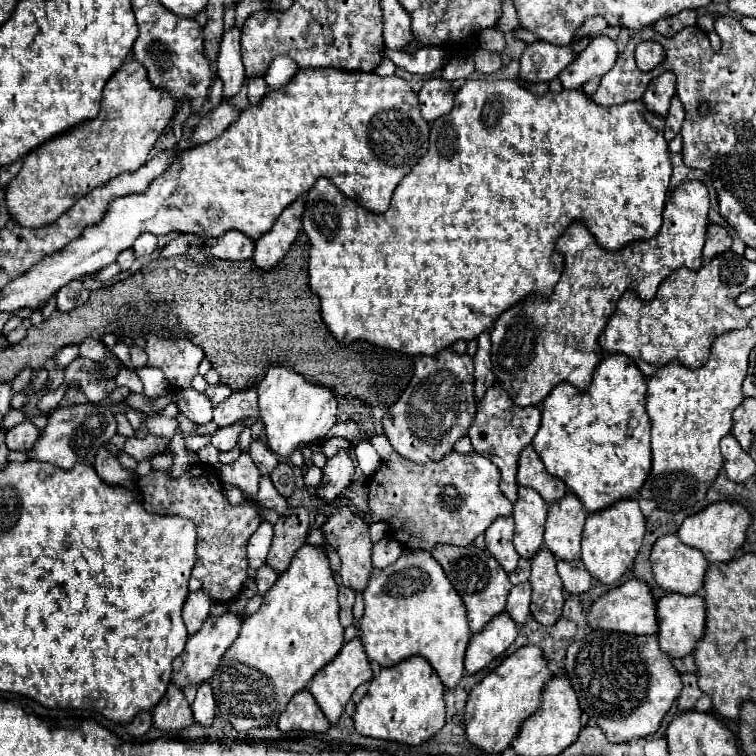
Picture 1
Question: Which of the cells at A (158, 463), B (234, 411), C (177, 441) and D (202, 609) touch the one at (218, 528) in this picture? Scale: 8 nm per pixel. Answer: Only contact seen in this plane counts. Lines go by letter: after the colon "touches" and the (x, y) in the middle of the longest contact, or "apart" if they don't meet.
A: touches (159, 470)
B: apart
C: touches (183, 474)
D: touches (208, 594)

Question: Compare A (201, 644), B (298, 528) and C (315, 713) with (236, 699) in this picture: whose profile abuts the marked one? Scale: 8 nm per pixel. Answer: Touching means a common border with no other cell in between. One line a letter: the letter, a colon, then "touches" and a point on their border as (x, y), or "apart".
A: touches (225, 651)
B: touches (291, 559)
C: touches (288, 703)

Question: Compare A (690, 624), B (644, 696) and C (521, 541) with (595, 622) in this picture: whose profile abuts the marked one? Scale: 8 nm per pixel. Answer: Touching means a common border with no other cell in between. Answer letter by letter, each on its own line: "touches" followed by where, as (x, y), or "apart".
A: touches (656, 617)
B: touches (622, 631)
C: apart

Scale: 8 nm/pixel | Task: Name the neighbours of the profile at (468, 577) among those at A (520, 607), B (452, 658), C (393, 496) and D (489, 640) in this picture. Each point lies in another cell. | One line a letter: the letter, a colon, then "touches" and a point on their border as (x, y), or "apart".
A: touches (507, 598)
B: touches (455, 590)
C: touches (451, 545)
D: touches (488, 623)

